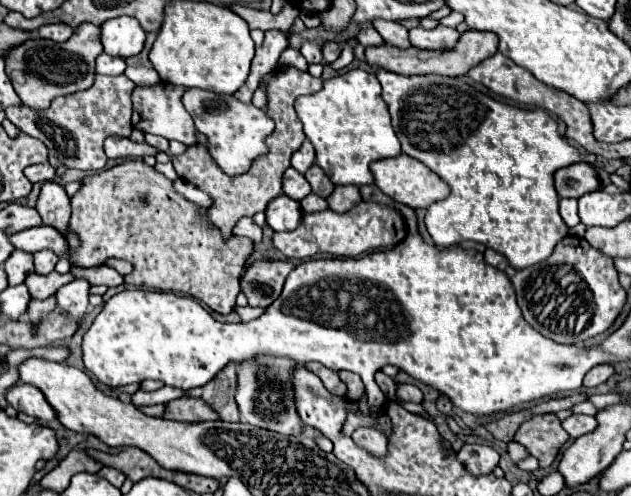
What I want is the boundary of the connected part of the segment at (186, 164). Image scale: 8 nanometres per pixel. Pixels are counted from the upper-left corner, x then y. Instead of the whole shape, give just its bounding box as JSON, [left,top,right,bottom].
[173,68,323,238]

